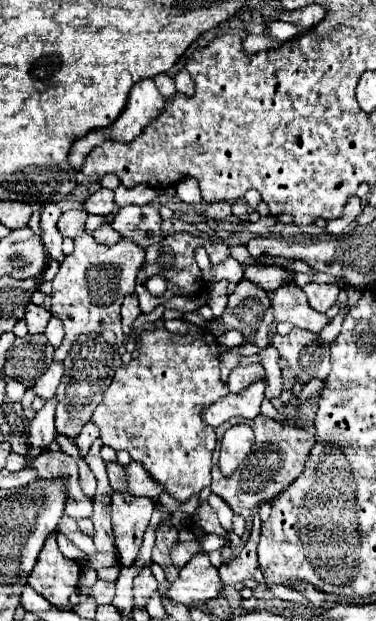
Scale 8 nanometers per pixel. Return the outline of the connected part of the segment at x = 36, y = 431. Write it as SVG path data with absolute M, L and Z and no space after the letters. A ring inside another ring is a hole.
M57 398L47 400L45 406L41 410L37 410L31 428L29 428L29 460L33 460L35 456L39 456L39 452L49 446L55 438L55 426L53 426L53 418L55 418L55 406L57 406Z

